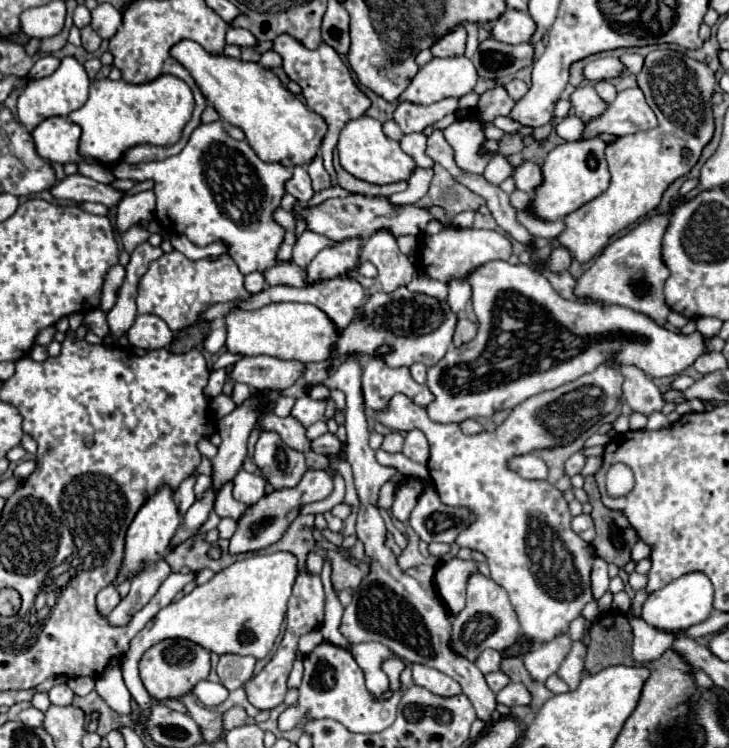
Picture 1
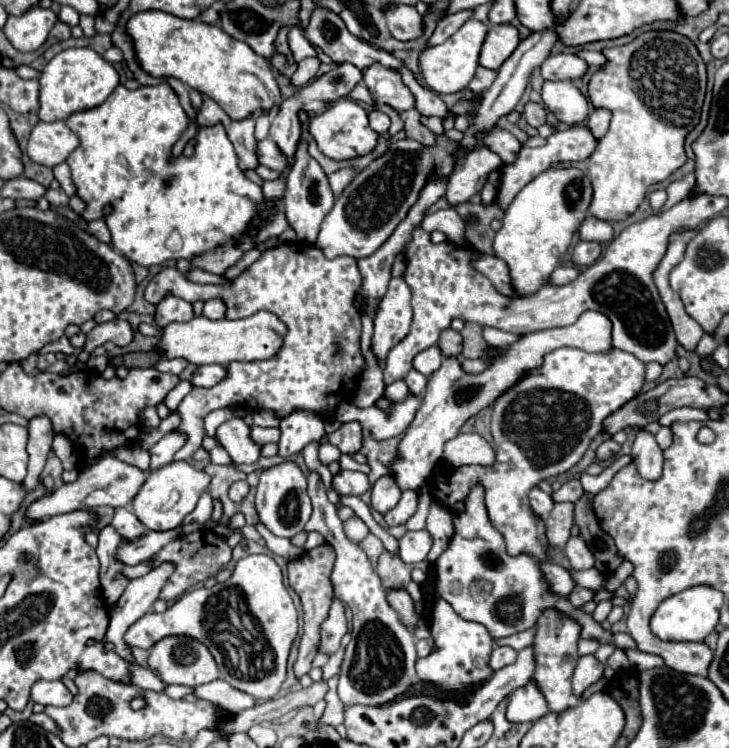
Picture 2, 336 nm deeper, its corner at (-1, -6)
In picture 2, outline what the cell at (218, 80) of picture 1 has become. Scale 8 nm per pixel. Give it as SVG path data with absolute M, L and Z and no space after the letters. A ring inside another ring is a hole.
M148 10L134 14L128 20L126 30L134 40L136 58L148 74L182 80L190 88L218 102L232 120L278 108L282 102L268 60L254 54L246 42L230 38L220 26L210 26L202 20L182 20L160 10Z

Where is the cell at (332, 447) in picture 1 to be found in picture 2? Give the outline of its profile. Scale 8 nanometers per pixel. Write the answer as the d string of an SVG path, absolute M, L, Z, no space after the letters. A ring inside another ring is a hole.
M282 462L276 464L260 474L260 484L256 492L256 512L260 522L274 534L282 538L292 538L300 530L304 530L304 524L308 522L312 514L312 502L306 492L306 476L300 470L296 462Z

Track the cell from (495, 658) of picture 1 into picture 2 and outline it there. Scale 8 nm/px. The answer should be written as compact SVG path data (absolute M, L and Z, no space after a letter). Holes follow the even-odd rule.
M504 646L504 648L494 648L490 654L490 668L492 670L500 670L508 664L512 664L516 660L516 650Z

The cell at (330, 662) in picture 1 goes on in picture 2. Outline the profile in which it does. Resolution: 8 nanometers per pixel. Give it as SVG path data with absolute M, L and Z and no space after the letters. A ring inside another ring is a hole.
M332 598L332 606L328 612L328 618L320 626L320 652L332 656L340 648L340 640L348 630L346 624L346 610L344 602L340 598Z

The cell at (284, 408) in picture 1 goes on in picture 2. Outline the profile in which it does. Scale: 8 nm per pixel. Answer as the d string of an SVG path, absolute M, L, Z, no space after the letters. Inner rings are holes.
M260 426L252 428L252 440L258 442L258 444L278 442L278 438L280 438L280 430L278 428L260 428Z

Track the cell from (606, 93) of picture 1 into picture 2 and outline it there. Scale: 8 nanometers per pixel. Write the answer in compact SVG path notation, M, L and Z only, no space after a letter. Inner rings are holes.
M596 108L590 116L588 116L588 128L592 130L592 134L596 138L602 138L608 130L608 124L610 124L610 112L608 110L602 110L602 108Z

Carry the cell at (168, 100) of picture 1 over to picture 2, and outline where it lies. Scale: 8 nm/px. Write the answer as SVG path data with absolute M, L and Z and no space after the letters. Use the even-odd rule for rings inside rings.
M168 82L158 86L140 86L138 90L128 90L120 84L104 104L72 114L66 124L80 138L80 146L68 156L66 162L72 170L78 190L76 194L86 202L86 210L82 214L84 220L102 218L102 208L112 204L114 212L106 218L106 226L112 234L112 248L140 266L154 266L172 258L190 260L200 252L236 242L250 228L256 213L264 213L262 190L238 168L232 142L220 124L198 132L198 144L192 158L180 156L174 162L168 162L172 144L188 126L188 118ZM174 234L180 236L178 248L168 246Z

